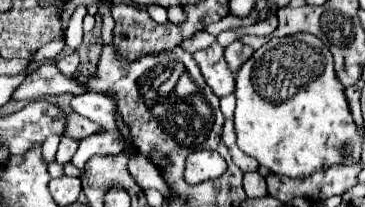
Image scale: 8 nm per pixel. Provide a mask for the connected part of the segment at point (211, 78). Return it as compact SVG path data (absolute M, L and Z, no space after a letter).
M212 43L206 49L194 53L194 61L198 63L204 81L214 91L216 97L226 97L234 91L234 73L228 69L224 61L224 47Z

